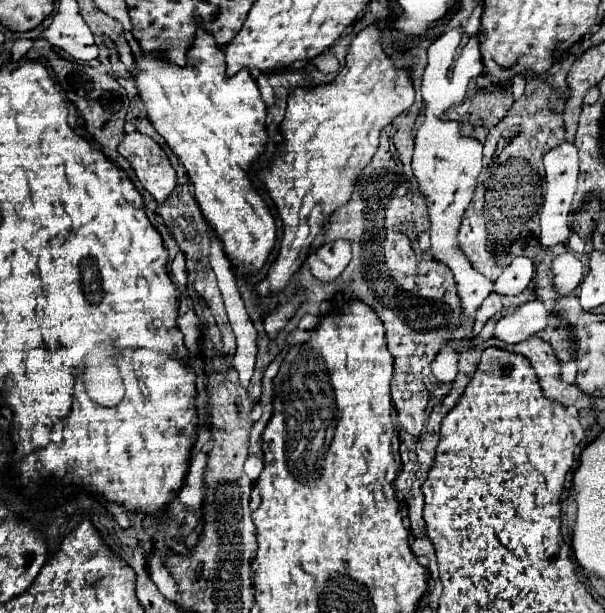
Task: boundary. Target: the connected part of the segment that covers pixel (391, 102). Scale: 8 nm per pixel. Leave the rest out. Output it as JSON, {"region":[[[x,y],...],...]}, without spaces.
{"region":[[[376,25],[360,31],[350,45],[346,65],[336,81],[316,89],[296,89],[288,97],[284,127],[284,153],[260,171],[278,215],[284,223],[280,253],[268,277],[258,285],[260,295],[278,293],[310,255],[312,241],[326,225],[330,213],[348,203],[354,181],[374,157],[380,131],[414,103],[410,75],[394,69],[394,63],[380,45],[382,31]]]}

